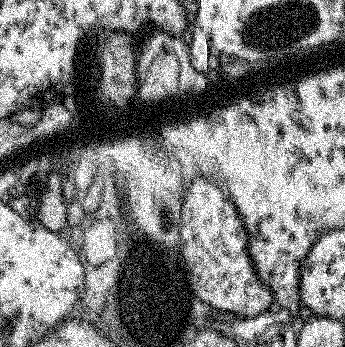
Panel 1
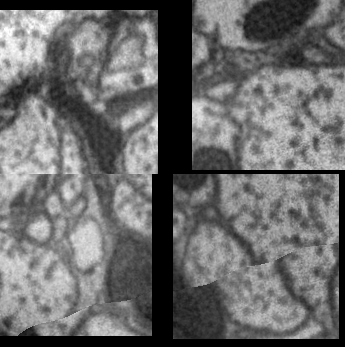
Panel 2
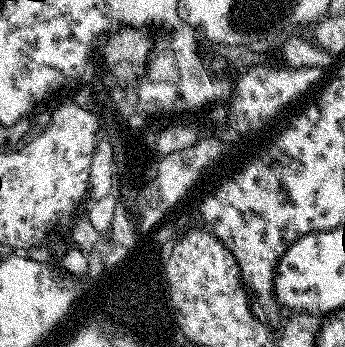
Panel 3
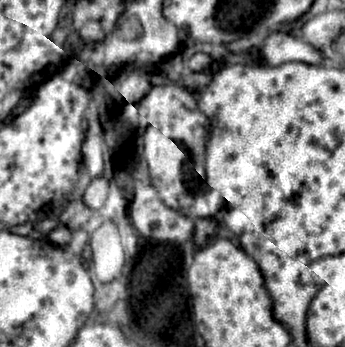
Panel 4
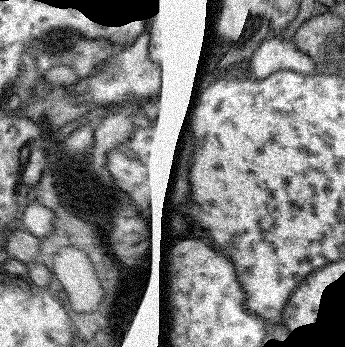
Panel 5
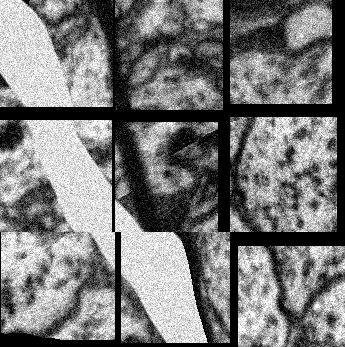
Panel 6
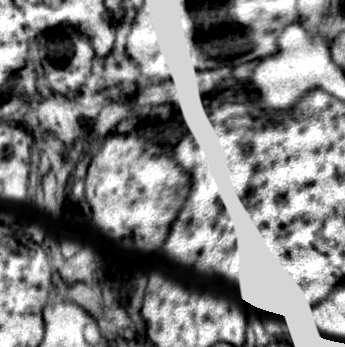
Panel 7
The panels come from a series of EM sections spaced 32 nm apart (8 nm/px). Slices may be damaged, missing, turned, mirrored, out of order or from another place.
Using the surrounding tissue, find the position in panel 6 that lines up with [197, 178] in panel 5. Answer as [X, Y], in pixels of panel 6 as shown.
[247, 142]

